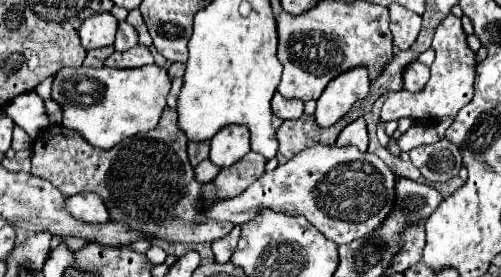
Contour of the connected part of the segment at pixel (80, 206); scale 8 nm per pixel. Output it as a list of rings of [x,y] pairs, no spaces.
[[[80,193],[74,197],[66,197],[68,211],[76,215],[76,219],[84,219],[86,223],[106,223],[110,219],[104,201],[94,193]]]

